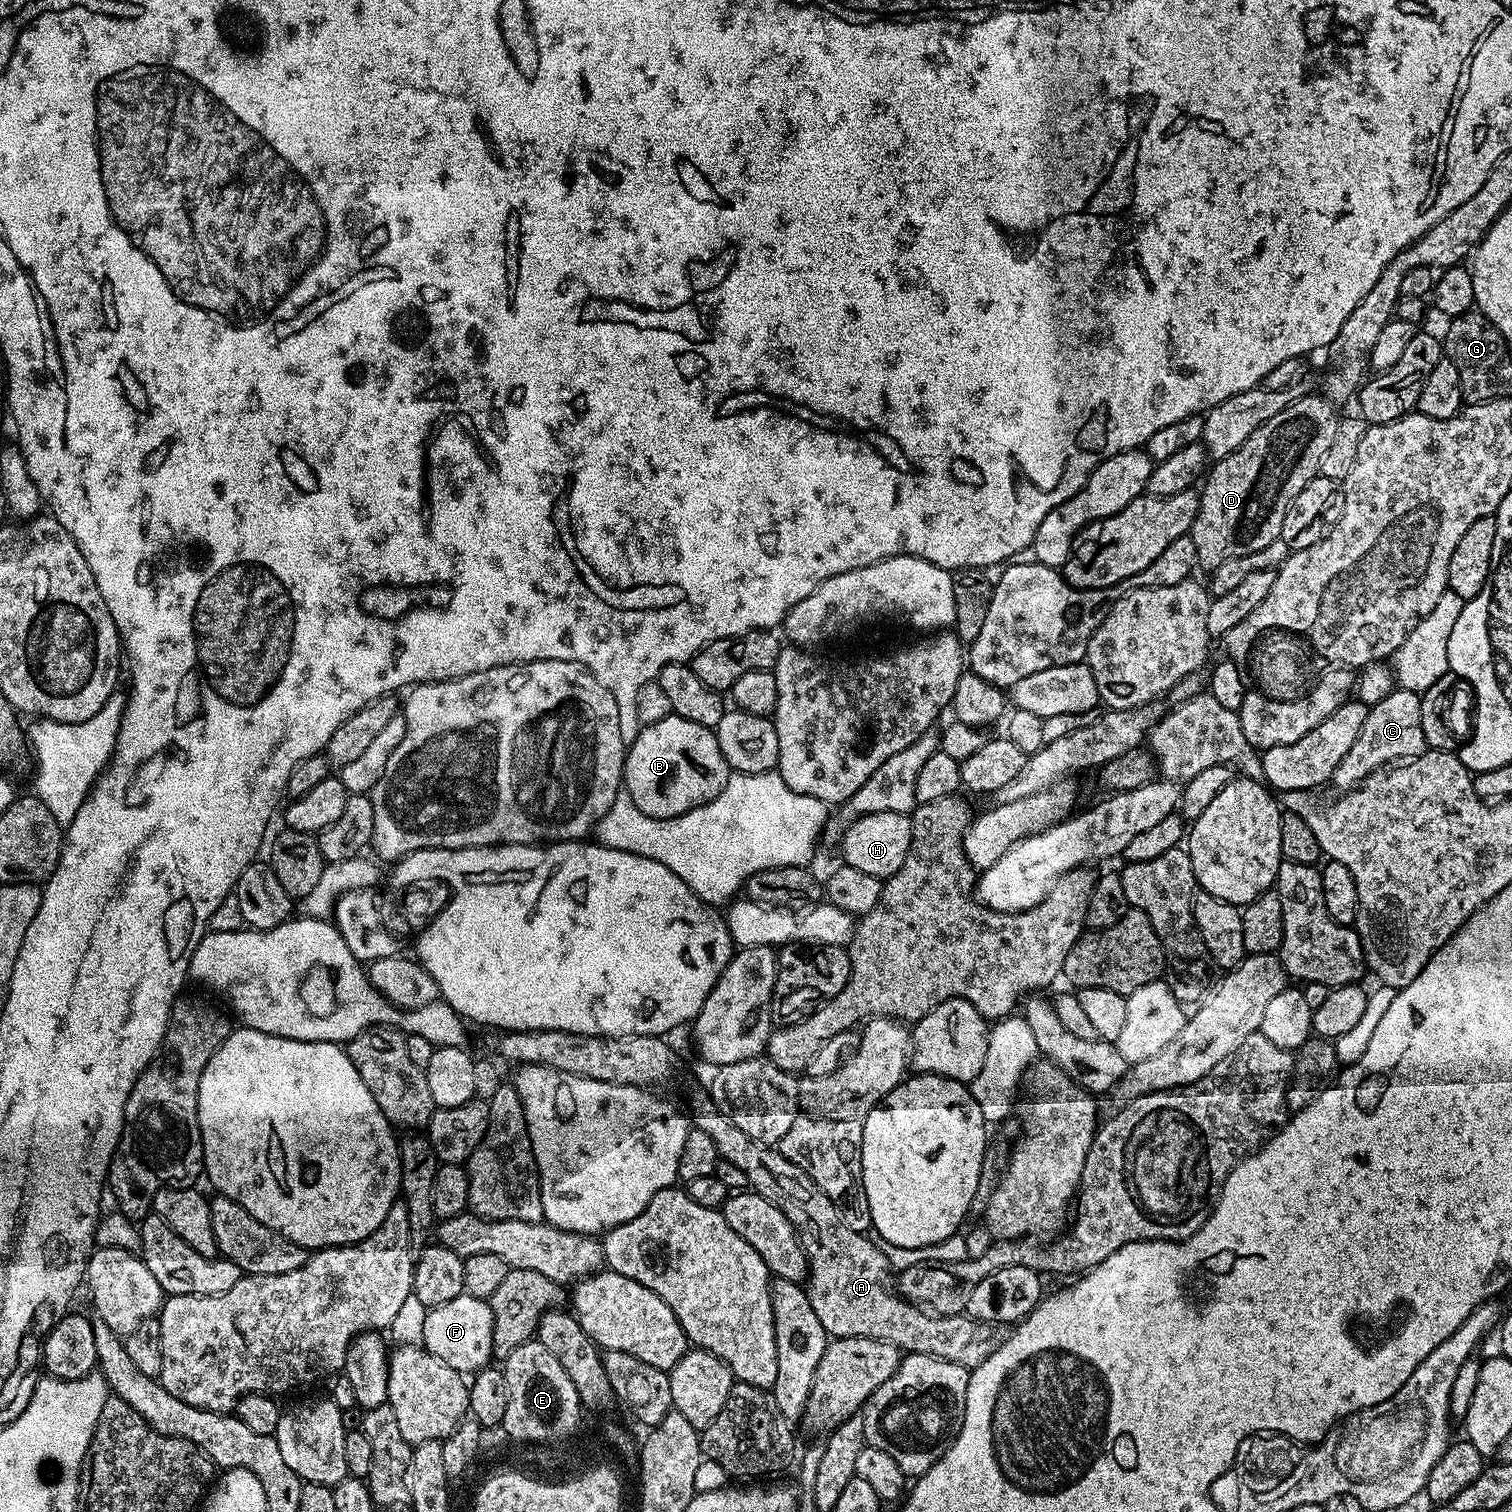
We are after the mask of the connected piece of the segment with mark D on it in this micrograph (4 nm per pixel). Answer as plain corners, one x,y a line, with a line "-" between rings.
1297,395
1286,410
1274,414
1274,418
1270,418
1270,422
1262,422
1262,426
1258,426
1258,430
1254,430
1254,434
1250,434
1250,438
1246,438
1246,442
1242,442
1242,446
1238,446
1238,450
1234,450
1228,456
1223,456
1221,460
1215,461
1211,465
1210,471
1202,480
1204,489
1199,489
1198,492
1200,505
1198,506
1198,514
1194,518
1190,533
1194,542
1194,550
1196,551
1196,562
1201,569
1216,569
1222,562
1227,562
1230,558
1241,558
1243,555
1253,554
1254,551
1265,549
1270,542
1281,539
1280,531
1283,528
1283,520
1288,517
1288,508
1299,499
1303,494
1304,488
1320,475
1322,457
1326,455
1326,450
1329,446
1334,443
1334,433
1338,431
1338,426
1340,425
1341,417
1339,415
1336,416
1336,412
1338,412
1337,405
1333,404
1331,400
1325,398
1323,395
1320,396

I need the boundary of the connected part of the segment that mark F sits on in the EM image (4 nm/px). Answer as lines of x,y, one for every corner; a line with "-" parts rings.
467,1294
442,1302
442,1306
427,1309
422,1331
422,1346
430,1354
442,1358
446,1366
461,1374
475,1374
489,1367
493,1359
494,1314
489,1301
479,1300

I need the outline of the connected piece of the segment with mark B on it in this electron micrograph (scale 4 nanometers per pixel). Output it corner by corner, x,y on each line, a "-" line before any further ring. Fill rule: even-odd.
673,714
662,718
662,722
643,725
635,742
627,745
622,784
630,794
634,806
638,806
642,814
659,820
669,820
718,798
718,794
726,786
729,775
730,769
718,746
715,731

